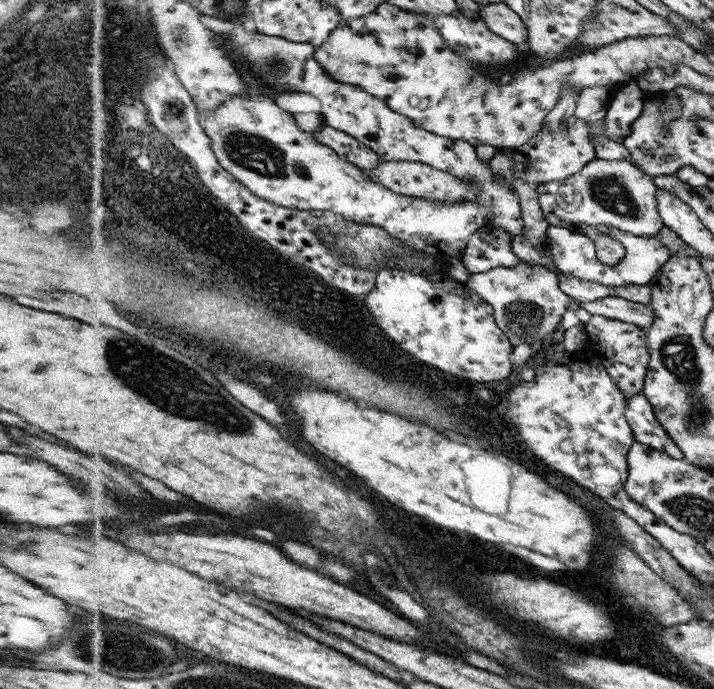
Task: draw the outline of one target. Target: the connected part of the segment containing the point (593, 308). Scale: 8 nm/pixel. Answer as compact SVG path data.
M610 295L594 302L578 303L592 315L604 315L606 318L632 323L643 329L648 328L655 319L655 312L650 305L632 302L616 295Z

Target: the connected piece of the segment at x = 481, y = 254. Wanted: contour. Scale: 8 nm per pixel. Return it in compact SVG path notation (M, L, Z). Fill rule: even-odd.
M484 225L470 235L470 244L462 252L463 263L471 274L496 267L514 267L521 260L511 251L513 235L499 226Z

